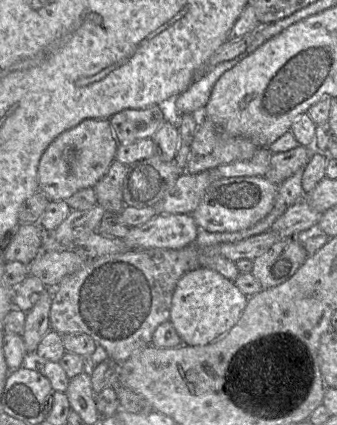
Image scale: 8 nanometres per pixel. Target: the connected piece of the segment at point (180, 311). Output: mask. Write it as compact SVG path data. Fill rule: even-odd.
M199 267L186 272L177 282L174 289L169 321L182 340L182 345L204 346L224 336L239 320L244 311L248 298L231 280L210 268Z

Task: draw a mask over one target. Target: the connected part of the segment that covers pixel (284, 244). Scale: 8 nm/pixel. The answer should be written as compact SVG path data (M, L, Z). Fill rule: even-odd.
M297 237L282 239L253 259L252 275L262 288L287 281L307 259L307 252Z

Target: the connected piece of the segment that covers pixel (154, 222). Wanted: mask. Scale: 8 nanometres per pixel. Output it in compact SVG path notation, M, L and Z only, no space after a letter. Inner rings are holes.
M156 214L146 223L129 228L123 238L130 250L181 249L194 243L198 226L191 214Z

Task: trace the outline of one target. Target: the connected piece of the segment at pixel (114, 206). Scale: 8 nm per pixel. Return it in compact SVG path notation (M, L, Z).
M114 160L107 173L93 187L97 203L108 214L118 215L125 207L122 185L127 173L127 166Z

